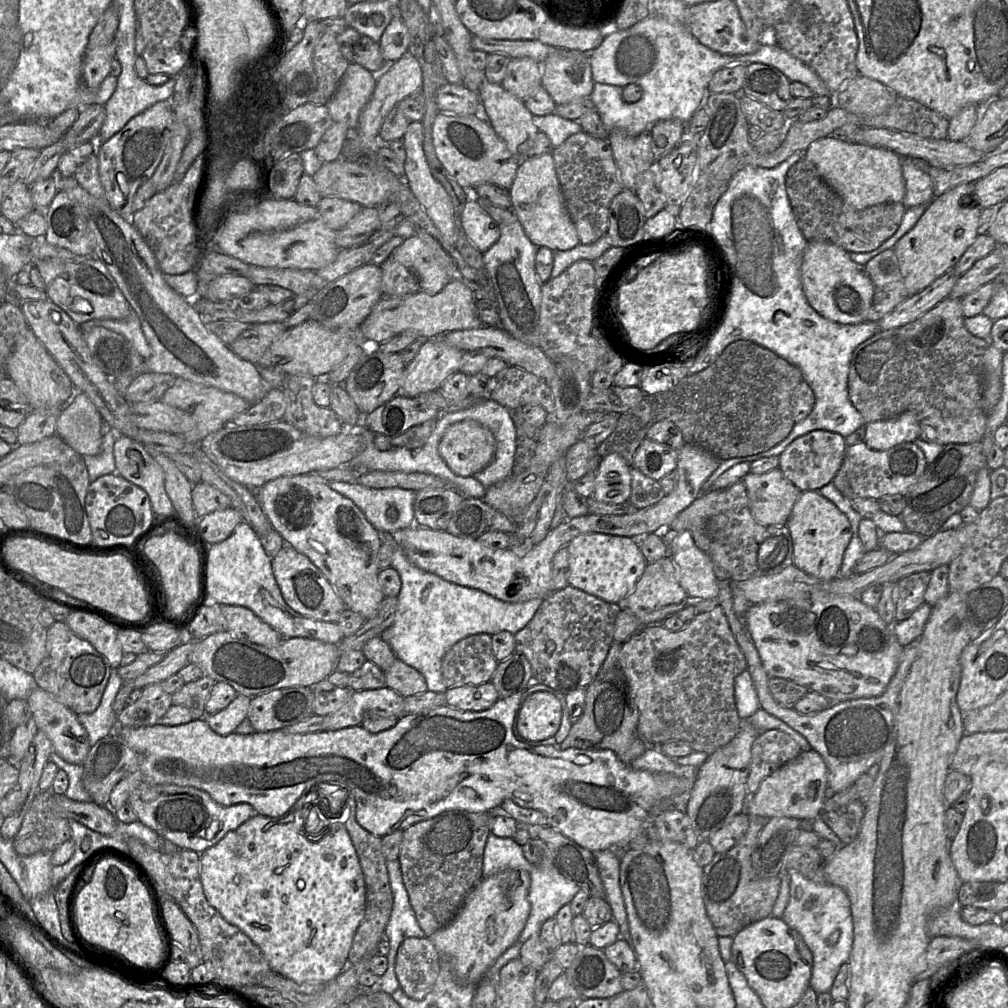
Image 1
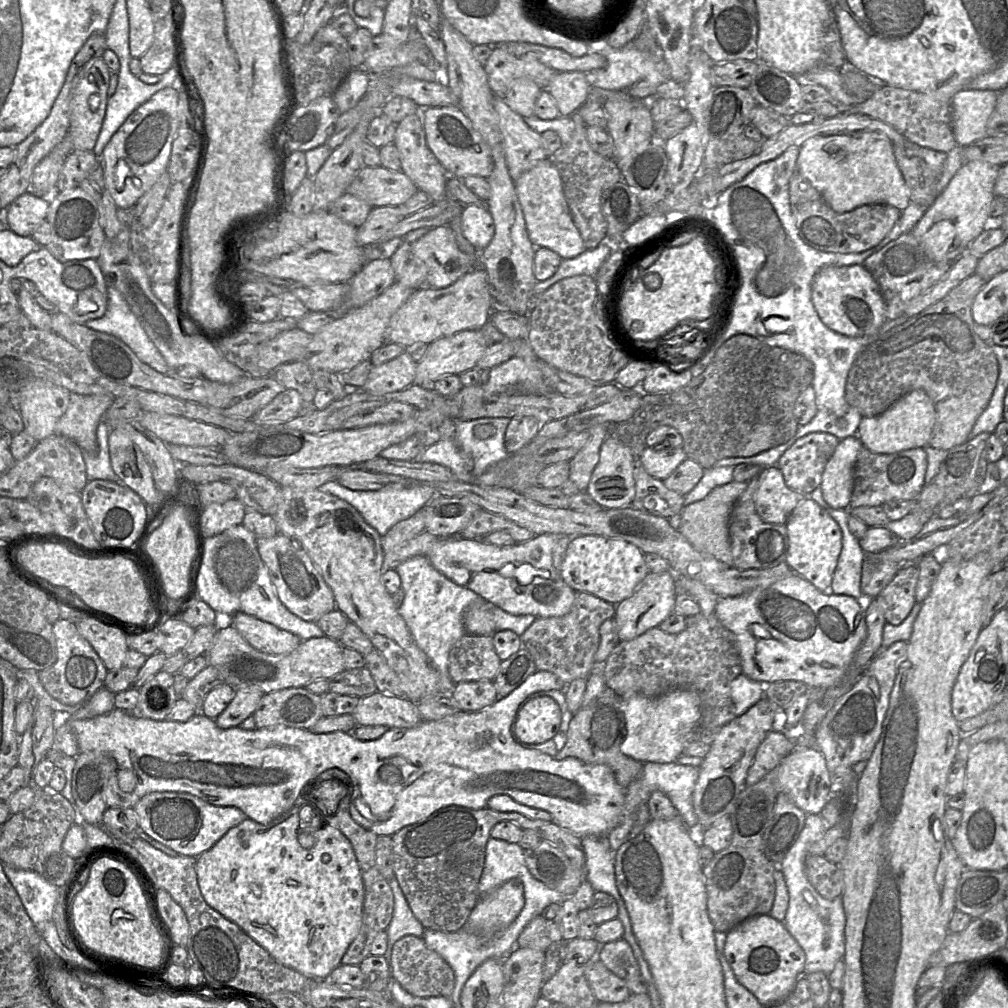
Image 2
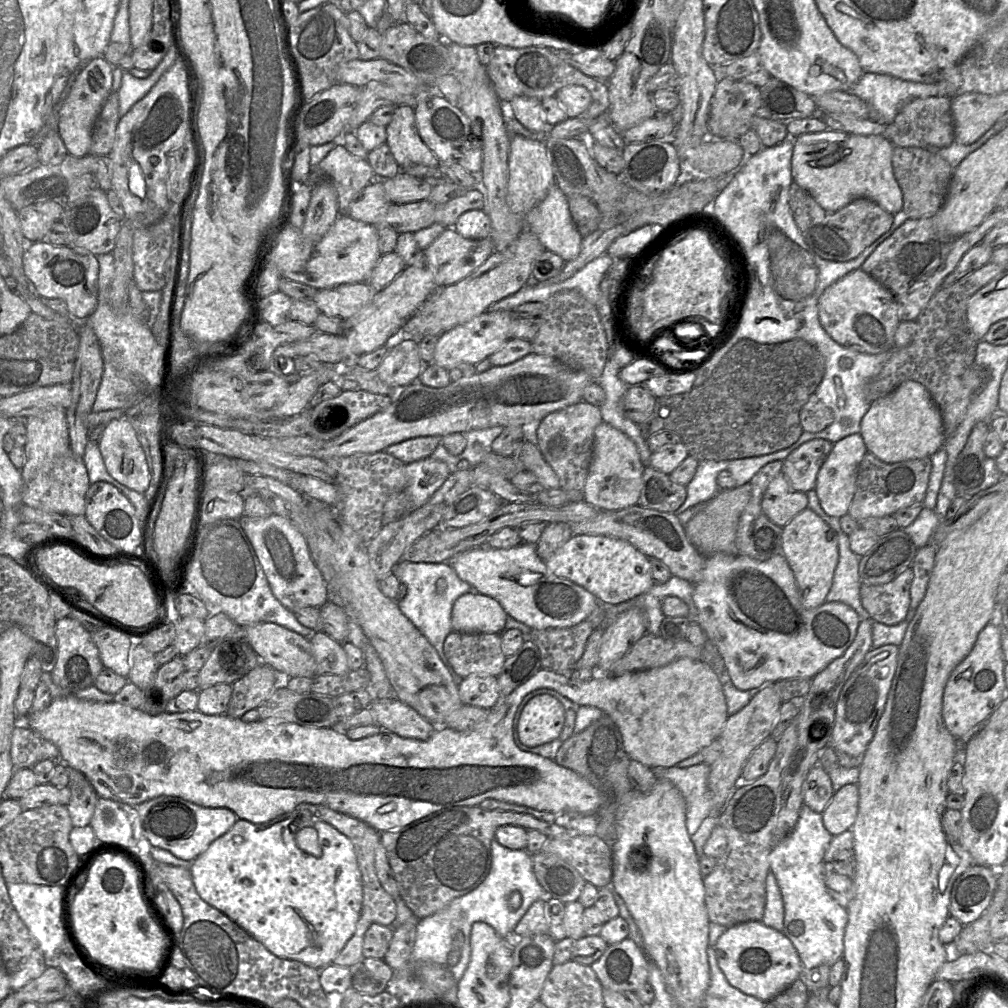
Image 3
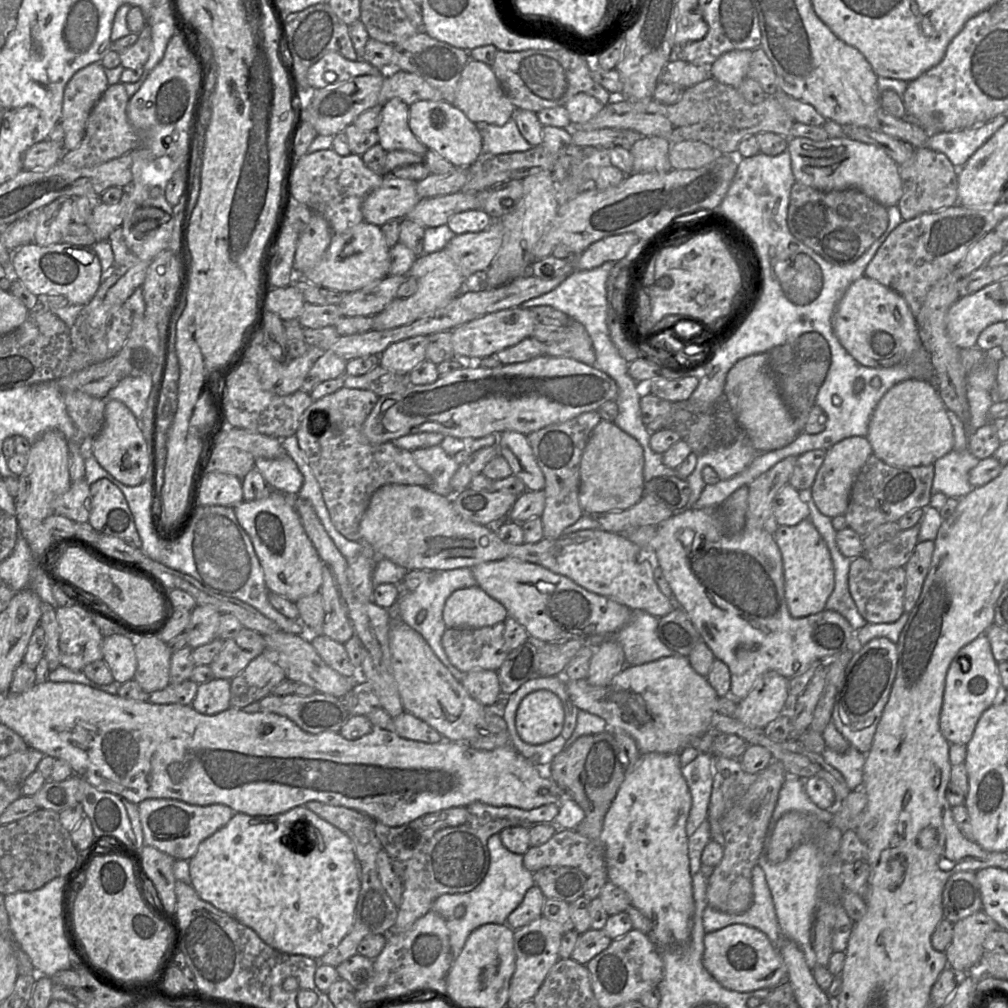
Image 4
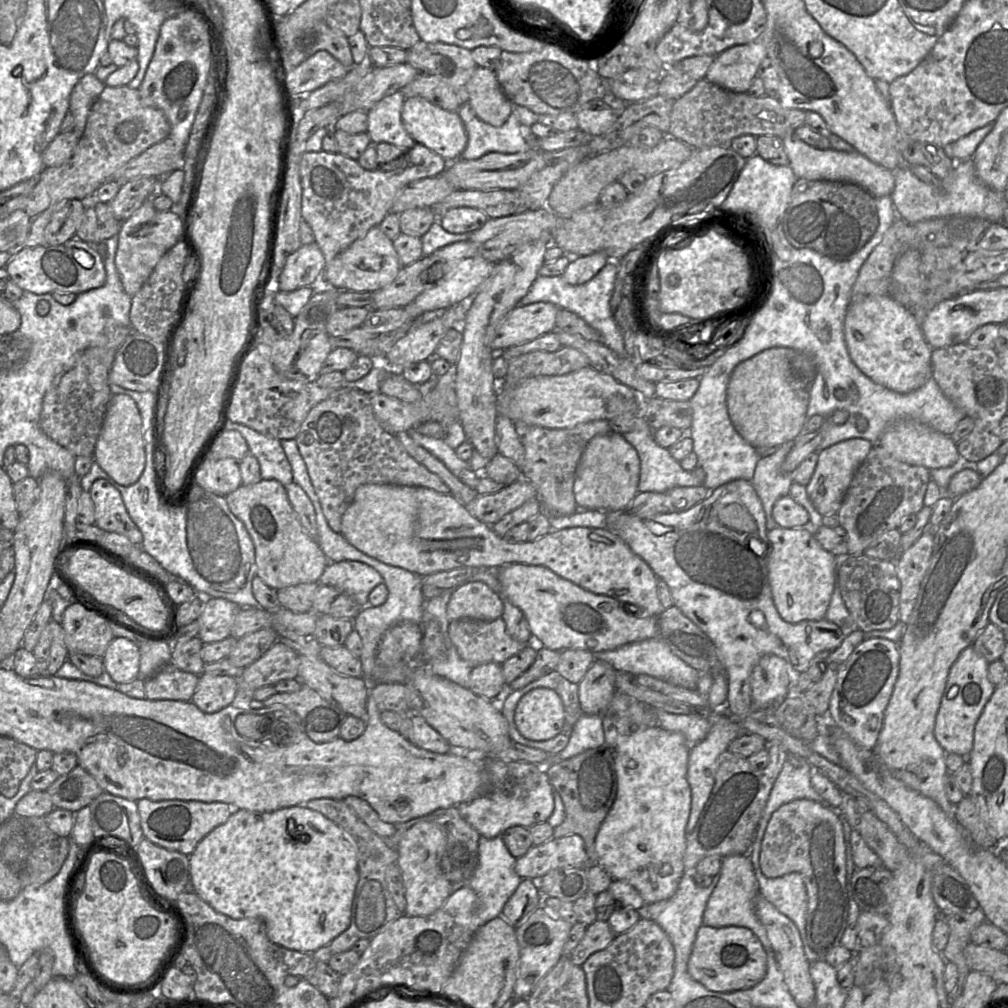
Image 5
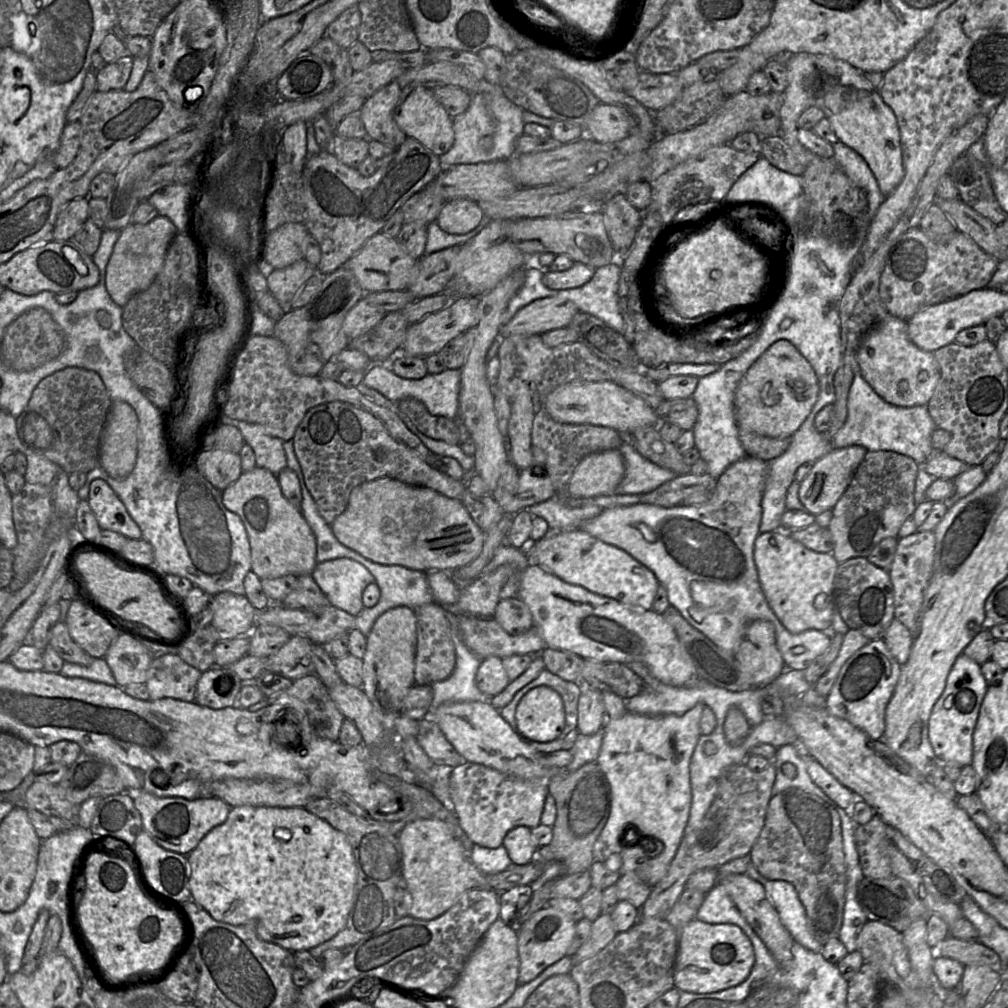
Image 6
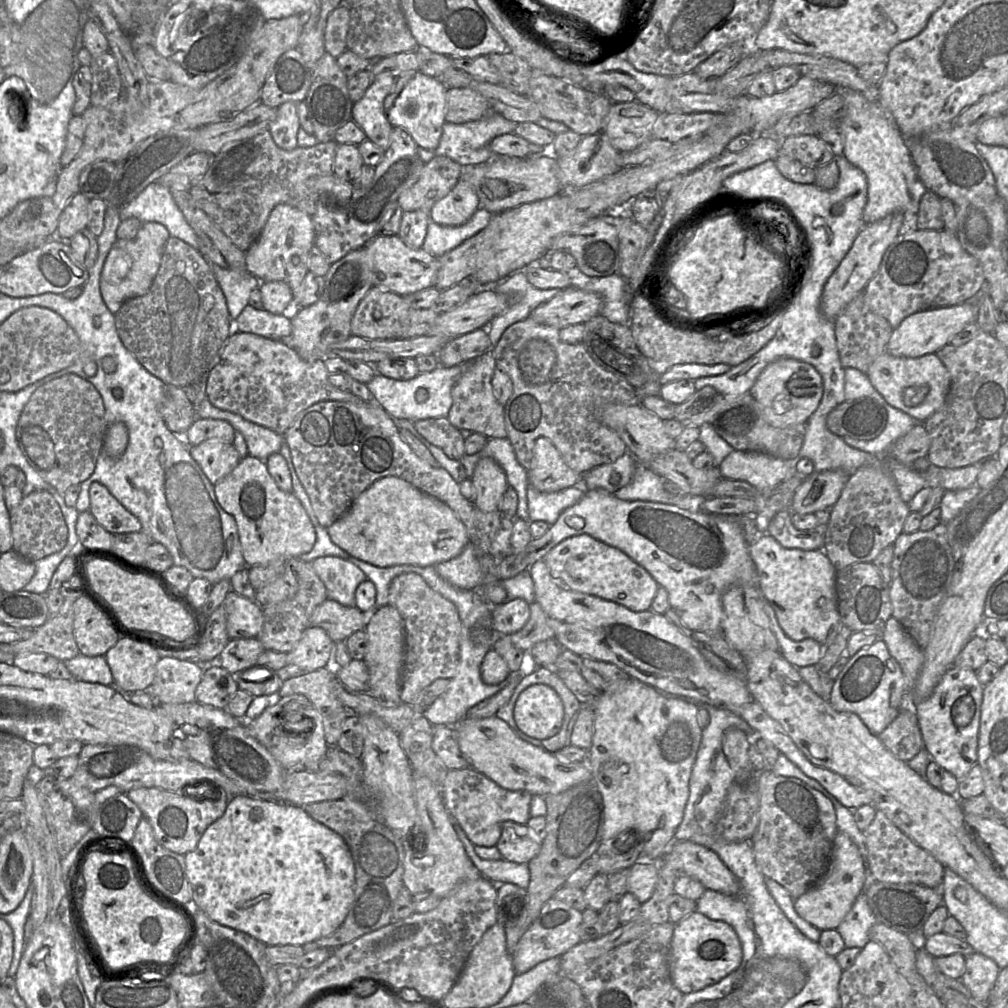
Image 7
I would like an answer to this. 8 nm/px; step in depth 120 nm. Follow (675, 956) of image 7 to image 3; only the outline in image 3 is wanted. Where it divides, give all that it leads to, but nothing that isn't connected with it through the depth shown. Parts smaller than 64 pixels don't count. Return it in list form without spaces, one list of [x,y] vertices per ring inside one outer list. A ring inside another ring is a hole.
[[[750,921],[728,927],[714,946],[718,965],[731,986],[768,1002],[800,979],[804,970],[799,955],[783,932]]]

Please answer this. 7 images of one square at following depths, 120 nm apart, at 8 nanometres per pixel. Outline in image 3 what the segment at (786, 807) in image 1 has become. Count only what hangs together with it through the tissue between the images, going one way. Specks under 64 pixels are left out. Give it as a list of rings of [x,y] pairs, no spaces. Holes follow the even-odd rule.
[[[815,765],[802,785],[803,805],[822,814],[834,793],[828,773],[820,765]]]

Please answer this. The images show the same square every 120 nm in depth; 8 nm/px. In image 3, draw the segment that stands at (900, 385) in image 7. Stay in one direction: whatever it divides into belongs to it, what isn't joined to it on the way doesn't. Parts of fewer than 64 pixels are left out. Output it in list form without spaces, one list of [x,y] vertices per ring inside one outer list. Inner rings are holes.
[[[861,268],[851,271],[824,290],[818,300],[818,317],[835,342],[867,354],[891,351],[900,323],[893,294]]]

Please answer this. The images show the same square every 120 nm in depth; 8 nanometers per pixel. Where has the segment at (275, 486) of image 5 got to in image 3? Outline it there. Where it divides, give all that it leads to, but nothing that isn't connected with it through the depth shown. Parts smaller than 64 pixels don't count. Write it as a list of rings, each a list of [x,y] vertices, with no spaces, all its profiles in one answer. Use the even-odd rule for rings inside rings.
[[[272,514],[265,518],[242,515],[239,522],[249,538],[270,589],[288,610],[302,607],[321,607],[328,601],[327,584],[312,560],[301,532],[285,517]]]

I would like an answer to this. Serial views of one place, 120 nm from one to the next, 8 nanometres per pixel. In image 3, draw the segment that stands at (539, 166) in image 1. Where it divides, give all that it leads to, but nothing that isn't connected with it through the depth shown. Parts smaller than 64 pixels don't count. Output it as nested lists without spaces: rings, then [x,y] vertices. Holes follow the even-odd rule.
[[[556,184],[524,218],[527,229],[538,237],[546,250],[559,255],[565,262],[574,260],[579,255],[583,237],[573,221],[567,197]]]

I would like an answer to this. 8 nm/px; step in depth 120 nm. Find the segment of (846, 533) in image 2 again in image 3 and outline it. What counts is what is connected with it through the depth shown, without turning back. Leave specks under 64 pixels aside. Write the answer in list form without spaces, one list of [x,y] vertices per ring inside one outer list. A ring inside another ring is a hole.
[[[810,490],[806,493],[808,508],[821,517],[837,535],[839,558],[834,571],[831,588],[826,596],[826,602],[841,602],[858,614],[860,621],[869,619],[869,615],[863,608],[860,599],[861,581],[859,577],[859,560],[850,548],[849,537],[843,532],[840,520],[829,516],[822,509],[816,491]]]

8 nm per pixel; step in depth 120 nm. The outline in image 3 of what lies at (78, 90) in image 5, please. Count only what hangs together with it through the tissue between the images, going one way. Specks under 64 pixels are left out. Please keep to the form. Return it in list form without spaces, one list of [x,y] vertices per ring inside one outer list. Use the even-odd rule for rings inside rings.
[[[96,57],[80,70],[71,90],[64,100],[58,118],[58,133],[68,151],[75,157],[89,154],[94,124],[104,102],[112,92],[113,66],[104,58]]]

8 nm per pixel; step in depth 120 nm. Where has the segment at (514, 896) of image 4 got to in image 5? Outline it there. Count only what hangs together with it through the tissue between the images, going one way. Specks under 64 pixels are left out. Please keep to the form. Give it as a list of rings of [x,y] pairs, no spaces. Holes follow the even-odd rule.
[[[481,836],[480,839],[479,839],[479,843],[478,843],[478,852],[479,852],[479,865],[478,865],[476,871],[474,872],[473,876],[465,884],[452,884],[452,885],[468,886],[476,893],[476,895],[477,895],[478,926],[482,926],[485,923],[487,923],[488,921],[490,921],[490,920],[492,920],[492,919],[494,919],[498,916],[501,916],[504,905],[506,904],[508,899],[513,895],[513,893],[517,889],[518,885],[522,881],[522,878],[519,877],[517,875],[517,873],[515,872],[515,864],[516,864],[517,859],[514,856],[512,856],[512,854],[507,849],[506,845],[504,844],[502,836],[497,836],[497,837],[494,837],[492,839],[488,839],[488,838],[485,838],[485,837]]]

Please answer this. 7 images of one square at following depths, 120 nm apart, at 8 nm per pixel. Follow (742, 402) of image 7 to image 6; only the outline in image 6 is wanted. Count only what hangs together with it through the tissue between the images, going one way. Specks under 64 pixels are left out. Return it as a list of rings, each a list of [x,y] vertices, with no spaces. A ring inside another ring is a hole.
[[[692,397],[665,399],[655,412],[659,422],[670,422],[678,425],[683,431],[693,429],[698,418],[698,407]],[[739,429],[739,440],[746,455],[769,462],[782,455],[791,443],[791,437],[771,438]]]

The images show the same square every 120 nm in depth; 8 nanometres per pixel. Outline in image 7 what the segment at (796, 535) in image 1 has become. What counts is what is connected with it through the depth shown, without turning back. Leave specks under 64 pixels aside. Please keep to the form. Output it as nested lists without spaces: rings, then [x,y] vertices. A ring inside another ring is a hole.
[[[768,534],[760,535],[750,546],[750,556],[755,564],[760,591],[775,611],[778,623],[790,639],[801,641],[811,638],[824,648],[836,638],[841,626],[841,618],[837,607],[836,573],[823,550],[787,549]],[[824,597],[825,606],[819,606],[818,599]]]

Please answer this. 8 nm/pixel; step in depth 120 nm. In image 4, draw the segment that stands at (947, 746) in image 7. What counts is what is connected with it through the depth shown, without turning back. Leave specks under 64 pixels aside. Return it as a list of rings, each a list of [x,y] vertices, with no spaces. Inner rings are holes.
[[[981,634],[962,647],[952,660],[945,678],[940,712],[940,731],[950,744],[966,745],[971,740],[983,712],[995,703],[996,697],[1005,693],[997,665],[986,634]]]

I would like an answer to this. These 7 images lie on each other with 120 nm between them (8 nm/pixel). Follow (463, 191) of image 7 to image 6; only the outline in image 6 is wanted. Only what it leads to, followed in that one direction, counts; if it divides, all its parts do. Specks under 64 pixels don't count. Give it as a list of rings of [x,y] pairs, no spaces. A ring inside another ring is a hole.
[[[457,198],[444,203],[435,221],[443,231],[460,235],[476,228],[483,215],[476,201]]]

